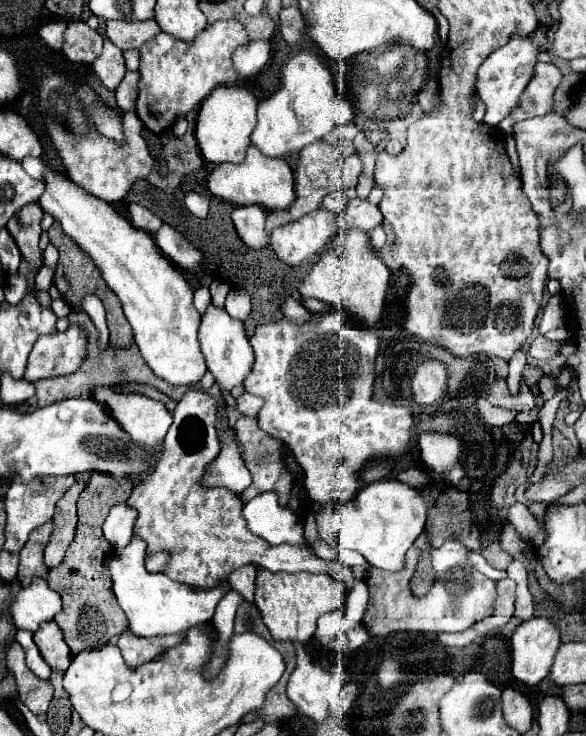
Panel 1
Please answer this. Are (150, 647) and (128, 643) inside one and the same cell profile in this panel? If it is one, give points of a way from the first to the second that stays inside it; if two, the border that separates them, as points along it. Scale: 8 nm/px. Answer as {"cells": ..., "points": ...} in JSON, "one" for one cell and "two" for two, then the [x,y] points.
{"cells":"one","points":[[139,645]]}

